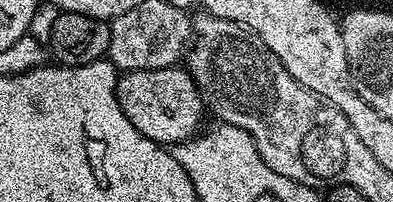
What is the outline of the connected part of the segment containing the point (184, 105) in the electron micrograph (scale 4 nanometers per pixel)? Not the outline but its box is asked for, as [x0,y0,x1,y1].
[116,67,206,147]

